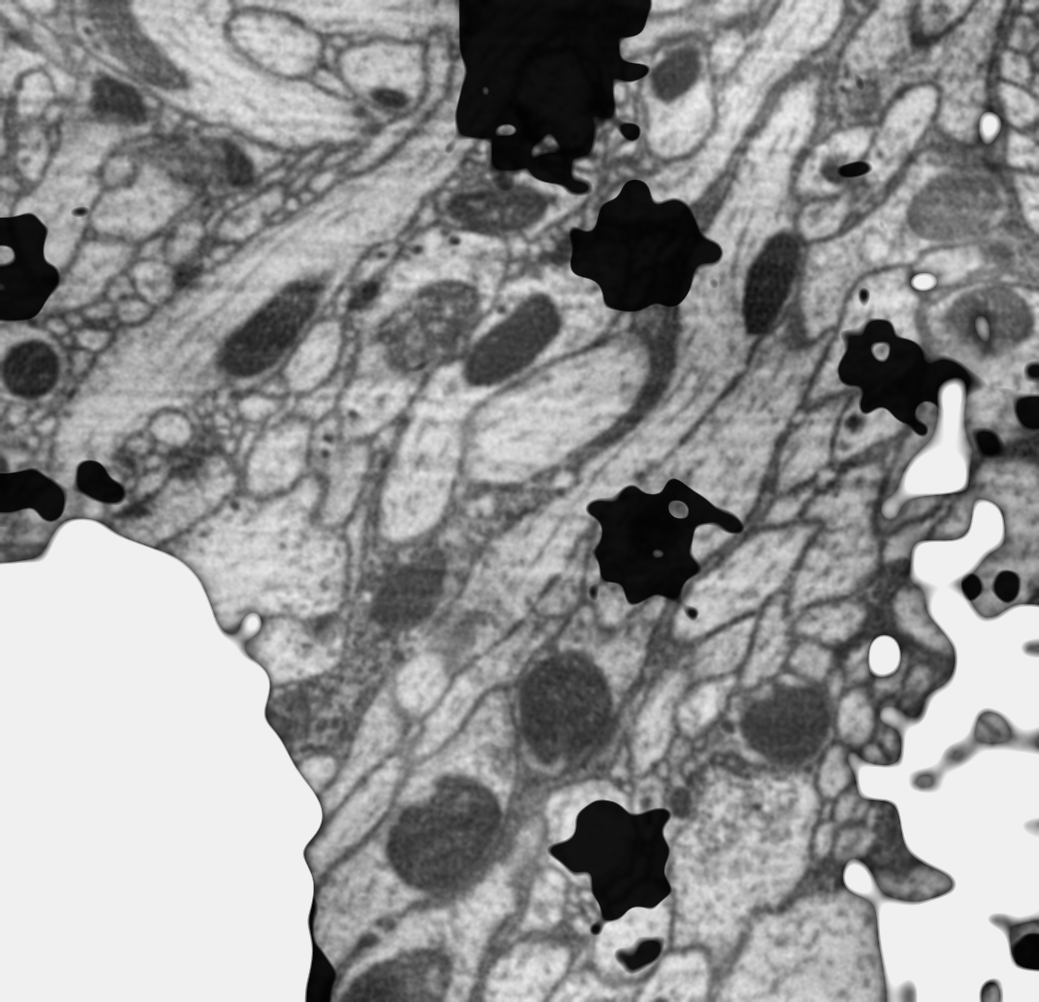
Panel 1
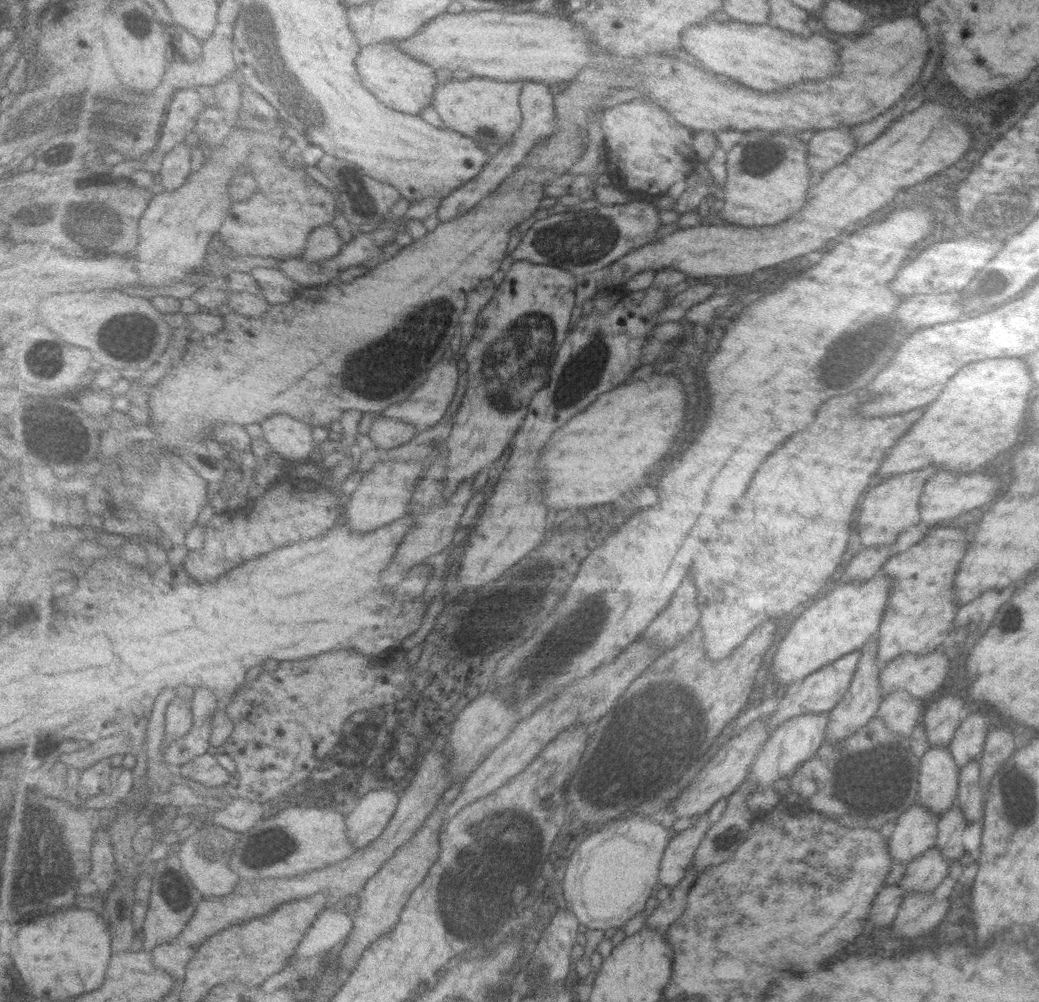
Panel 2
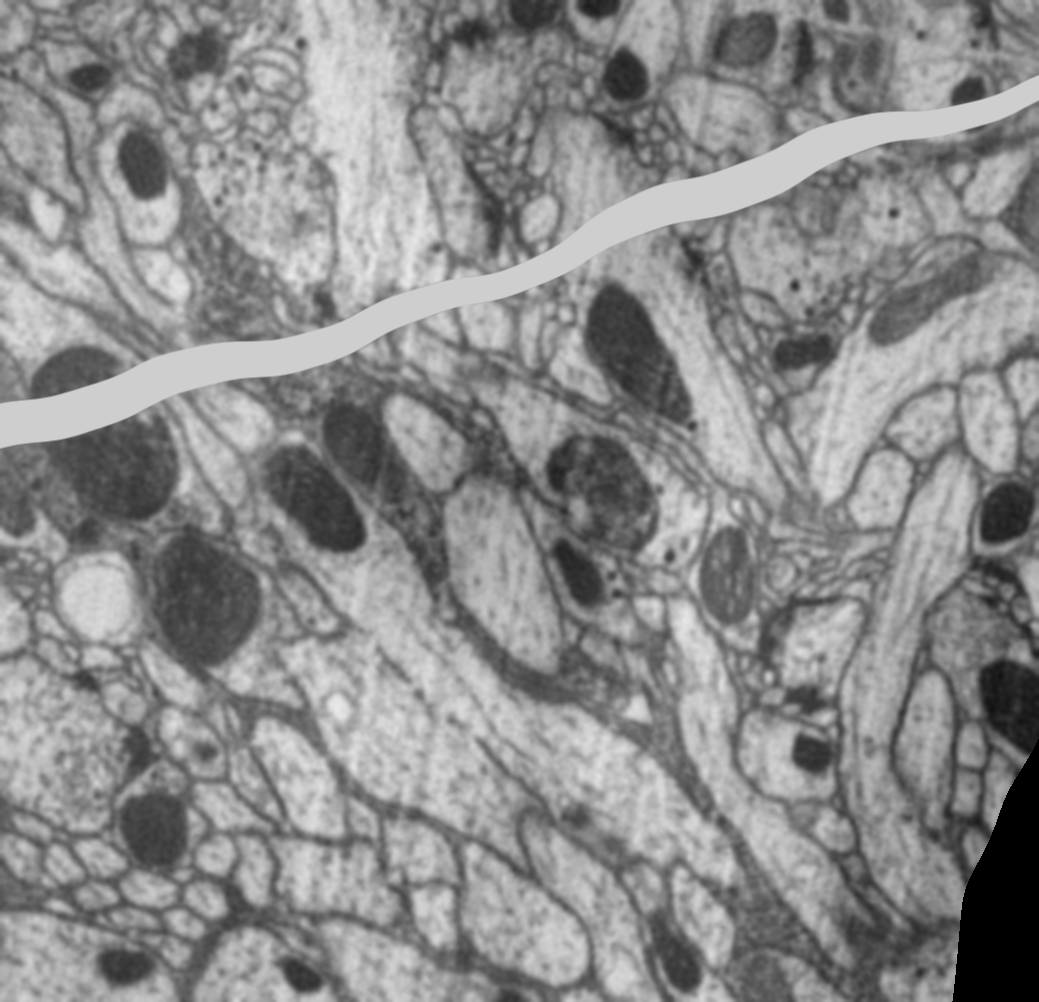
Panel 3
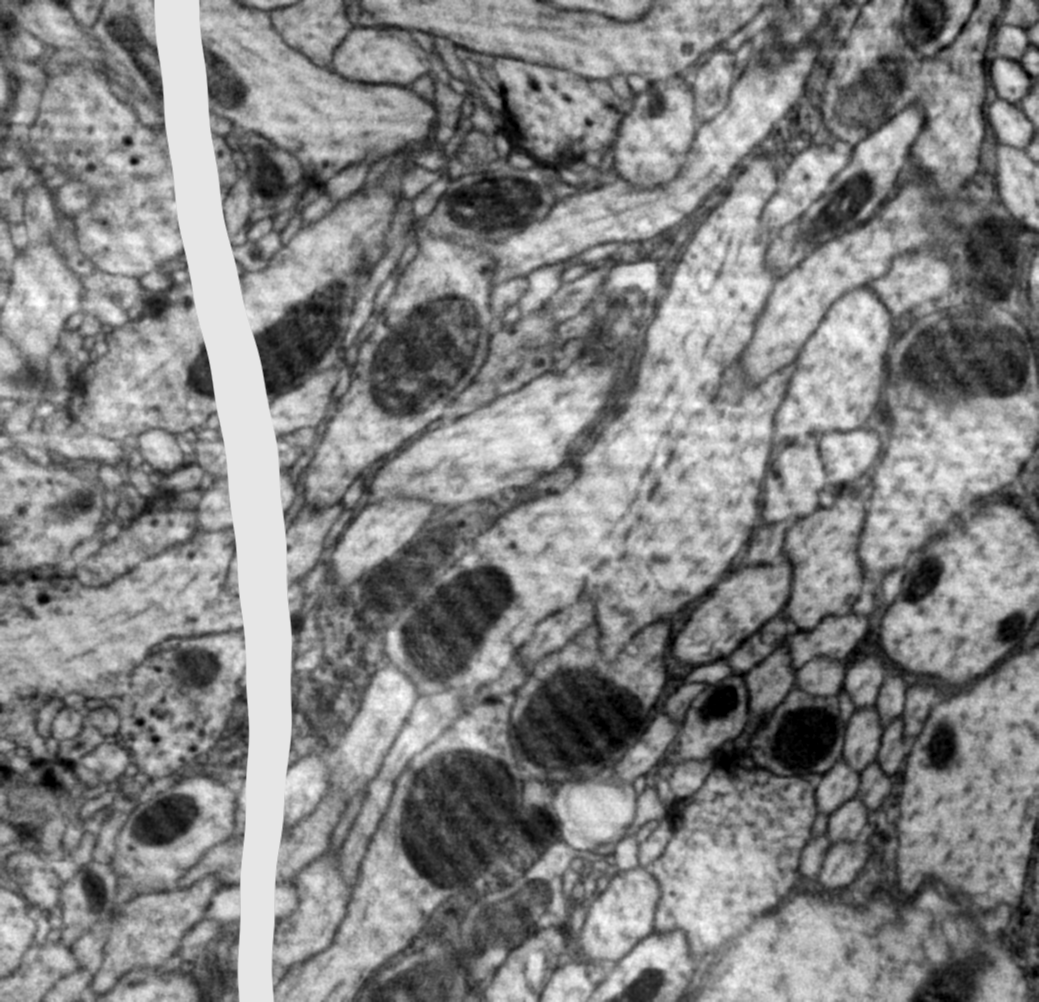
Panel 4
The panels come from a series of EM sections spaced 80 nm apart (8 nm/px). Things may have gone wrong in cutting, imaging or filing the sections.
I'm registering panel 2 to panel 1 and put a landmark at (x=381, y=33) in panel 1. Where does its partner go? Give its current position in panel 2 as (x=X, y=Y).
(x=484, y=69)

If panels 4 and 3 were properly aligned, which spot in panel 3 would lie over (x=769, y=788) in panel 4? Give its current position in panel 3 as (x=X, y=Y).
(x=97, y=782)

